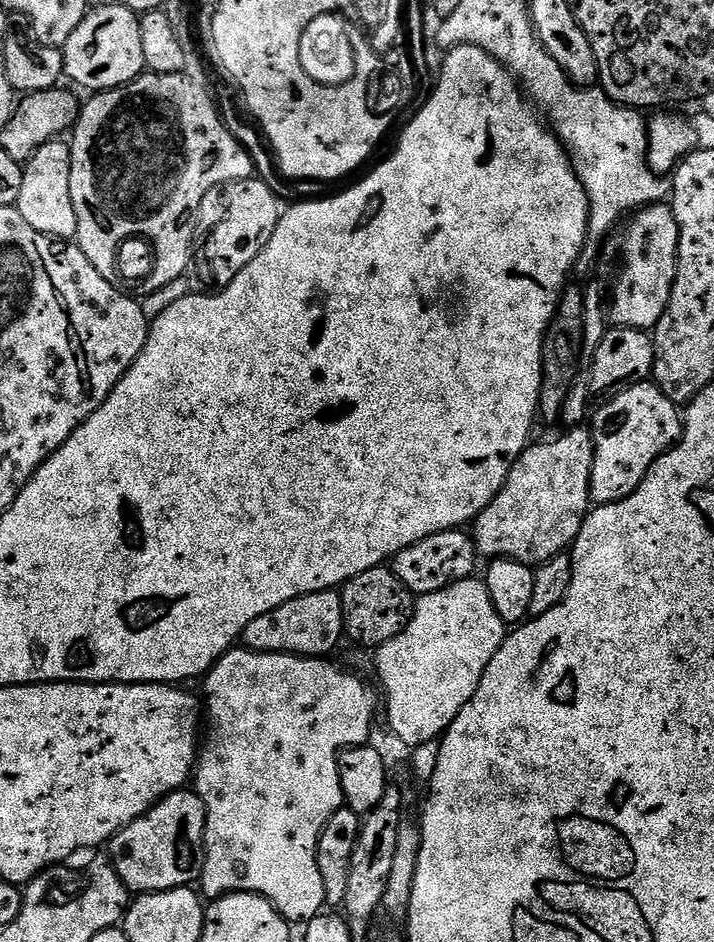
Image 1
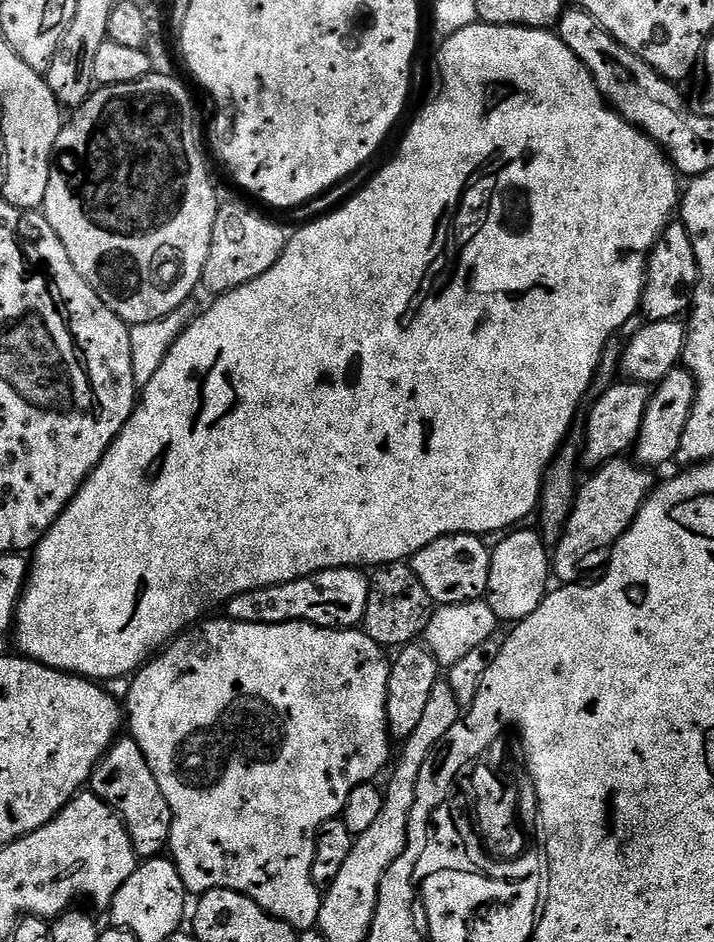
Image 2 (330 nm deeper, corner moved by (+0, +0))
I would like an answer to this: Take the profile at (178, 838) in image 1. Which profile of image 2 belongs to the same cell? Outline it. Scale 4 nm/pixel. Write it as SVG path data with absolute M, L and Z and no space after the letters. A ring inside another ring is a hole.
M120 738L113 743L112 747L104 753L103 760L97 764L92 772L90 791L95 796L100 796L104 799L124 819L124 825L130 834L137 857L156 858L163 853L160 851L165 851L168 848L168 839L172 829L170 802L166 802L166 794L162 794L162 786L158 786L158 778L154 778L154 774L150 770L150 766L146 762L146 758L136 740Z

